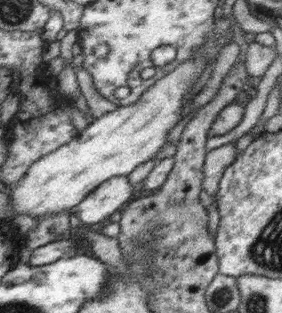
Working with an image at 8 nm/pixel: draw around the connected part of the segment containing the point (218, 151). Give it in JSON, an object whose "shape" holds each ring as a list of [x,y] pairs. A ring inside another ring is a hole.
{"shape":[[[235,142],[222,145],[208,152],[204,158],[202,190],[215,196],[225,169],[235,159]]]}

